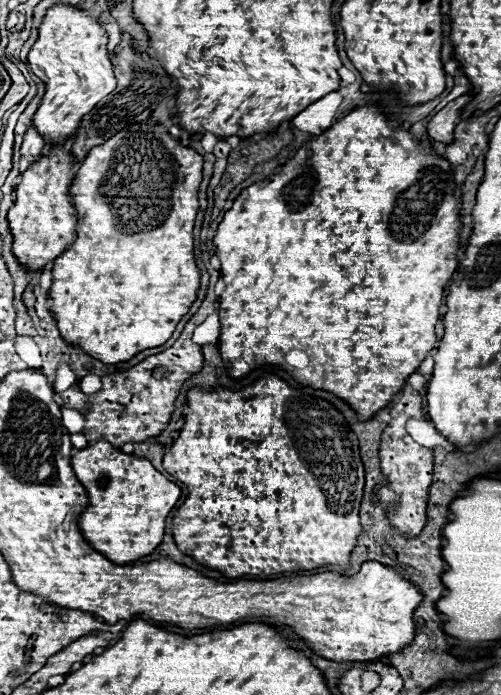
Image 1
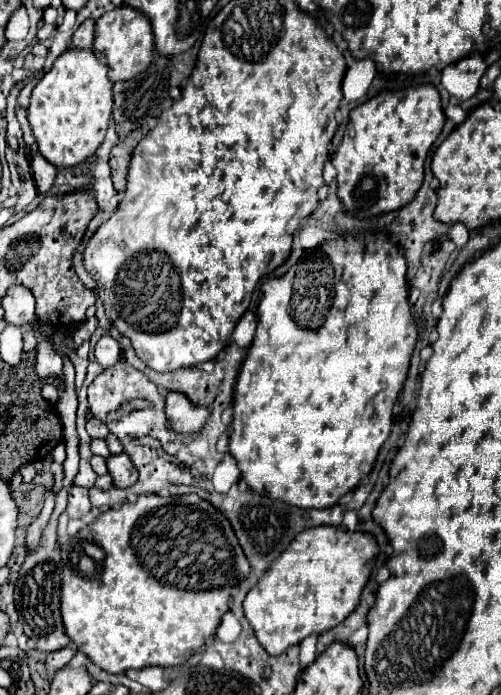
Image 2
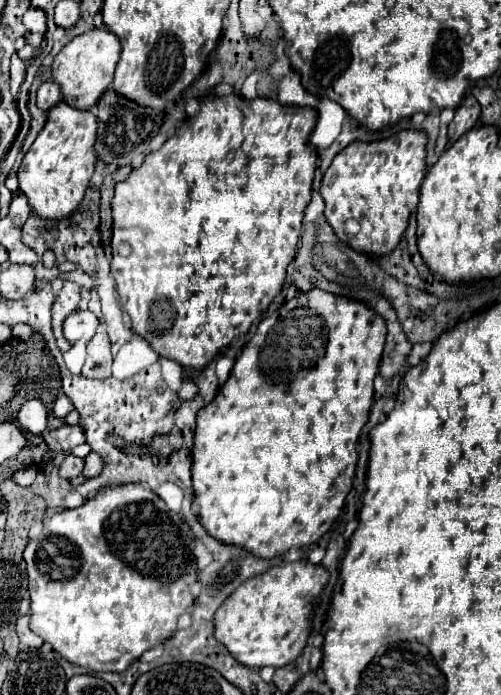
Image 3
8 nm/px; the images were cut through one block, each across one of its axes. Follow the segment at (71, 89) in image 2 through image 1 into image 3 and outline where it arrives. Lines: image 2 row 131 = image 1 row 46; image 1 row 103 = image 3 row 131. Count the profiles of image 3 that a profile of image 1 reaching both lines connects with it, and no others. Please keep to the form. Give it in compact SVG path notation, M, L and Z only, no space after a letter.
M60 100L48 110L48 120L32 148L26 152L18 170L20 190L26 194L30 208L44 220L62 220L72 214L94 174L98 154L98 122L90 110L78 110Z

